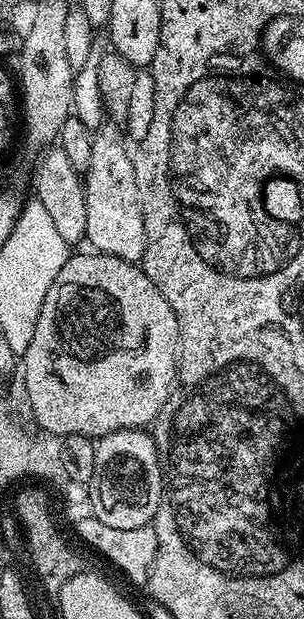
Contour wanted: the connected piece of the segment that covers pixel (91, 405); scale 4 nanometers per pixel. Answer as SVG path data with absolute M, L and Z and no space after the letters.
M90 253L91 255L72 254L70 259L65 261L65 265L61 265L61 273L57 273L57 277L53 277L53 285L49 285L49 293L45 293L45 301L41 305L41 313L37 317L37 329L33 329L33 338L29 341L29 349L25 349L25 353L21 356L21 371L23 367L23 391L27 394L27 403L31 406L31 415L35 418L35 423L40 427L40 432L46 433L48 436L62 437L64 435L84 435L90 439L98 440L104 435L113 433L114 431L124 431L125 429L147 429L150 423L153 424L158 420L161 409L166 407L167 398L171 396L171 388L177 382L177 352L179 350L179 326L177 325L177 317L173 313L173 309L169 305L169 301L165 301L163 294L157 289L157 285L153 285L151 278L144 273L142 266L125 261L121 257L113 257L112 255L101 255L98 253Z

